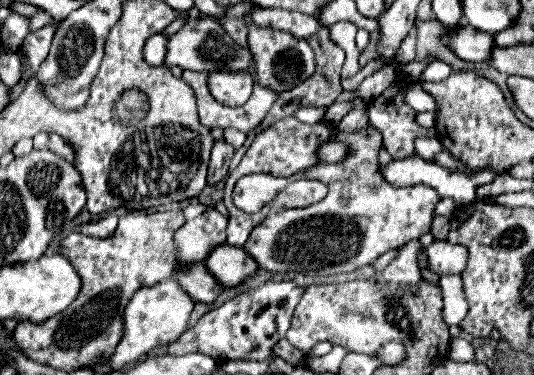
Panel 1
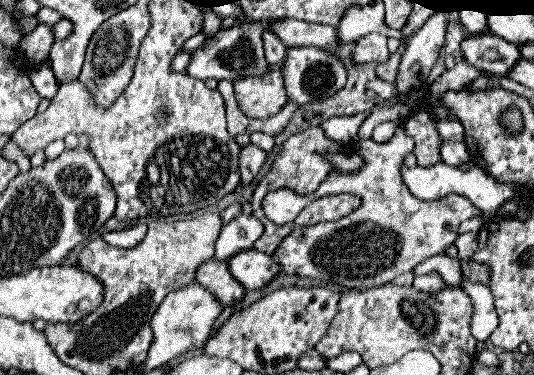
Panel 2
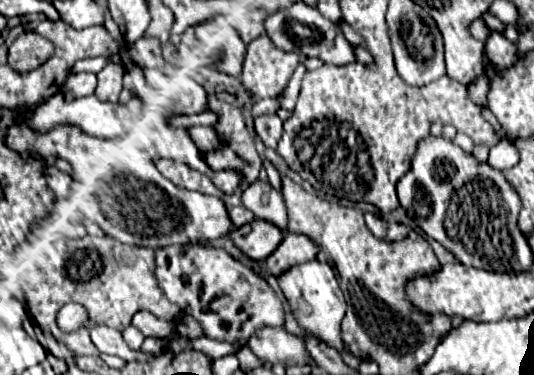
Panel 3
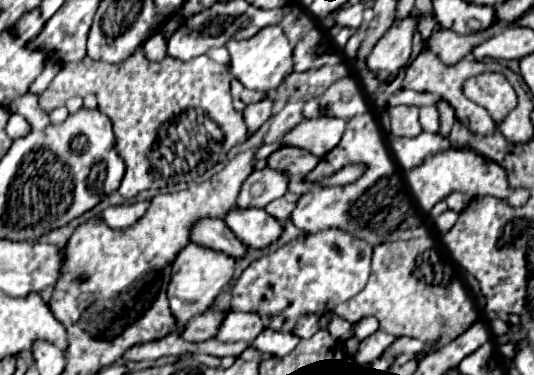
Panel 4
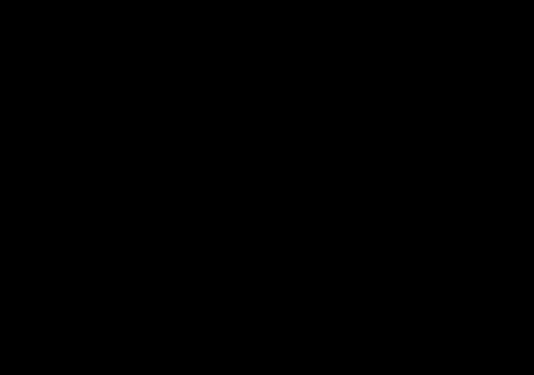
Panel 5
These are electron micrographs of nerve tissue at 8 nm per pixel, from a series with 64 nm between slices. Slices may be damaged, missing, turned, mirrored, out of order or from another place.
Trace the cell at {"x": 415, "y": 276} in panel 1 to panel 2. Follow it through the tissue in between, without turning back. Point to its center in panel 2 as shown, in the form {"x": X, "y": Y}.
{"x": 431, "y": 283}

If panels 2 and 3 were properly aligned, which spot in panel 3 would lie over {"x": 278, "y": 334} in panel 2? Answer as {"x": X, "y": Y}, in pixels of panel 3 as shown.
{"x": 219, "y": 303}

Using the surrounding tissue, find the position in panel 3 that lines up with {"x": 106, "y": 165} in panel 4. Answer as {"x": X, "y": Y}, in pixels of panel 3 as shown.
{"x": 413, "y": 184}

